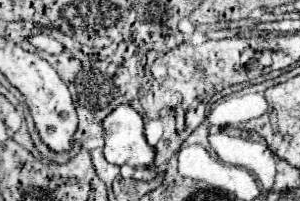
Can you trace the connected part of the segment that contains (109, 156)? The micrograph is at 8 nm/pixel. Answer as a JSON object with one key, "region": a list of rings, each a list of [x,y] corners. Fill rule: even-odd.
{"region":[[[130,105],[116,107],[102,123],[104,127],[104,157],[112,165],[142,167],[154,163],[154,147],[148,145],[142,117]]]}

